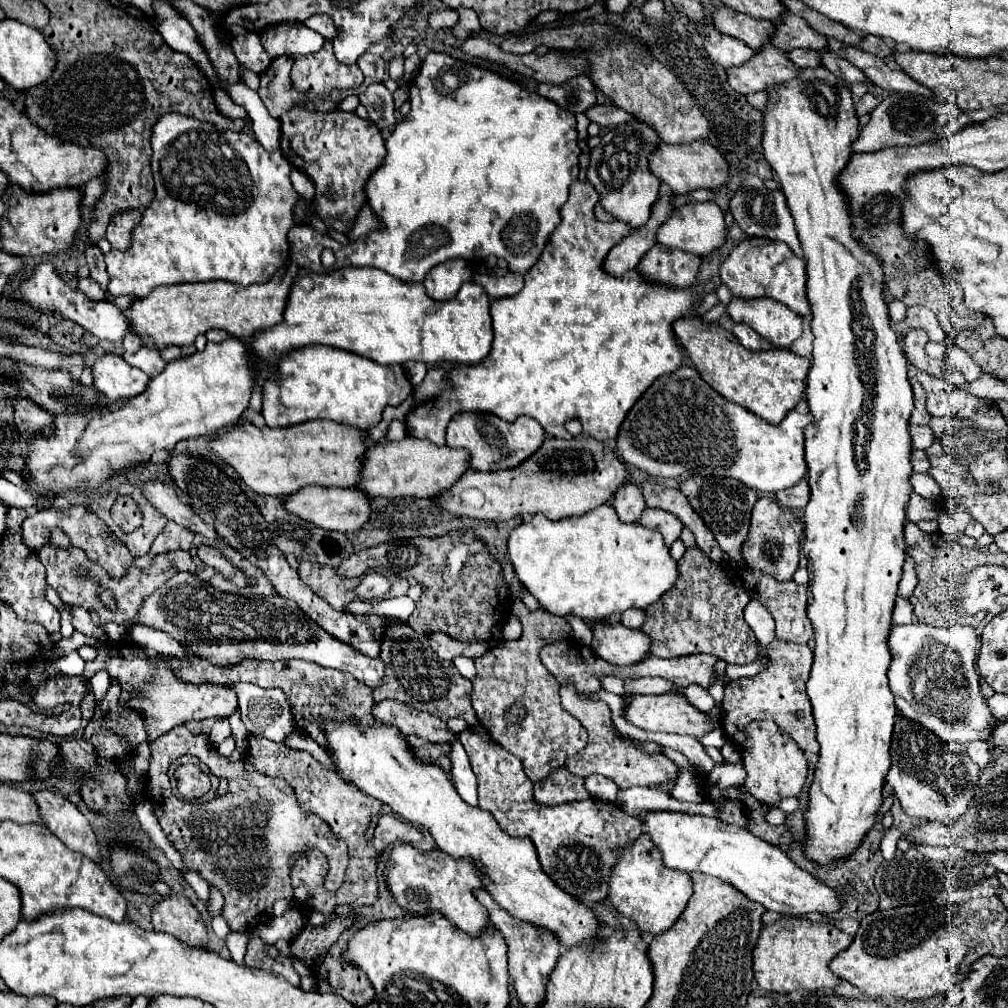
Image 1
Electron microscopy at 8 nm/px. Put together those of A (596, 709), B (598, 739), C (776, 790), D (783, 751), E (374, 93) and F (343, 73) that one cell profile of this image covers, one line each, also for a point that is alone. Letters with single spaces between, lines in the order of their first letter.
A B
C D
E
F

